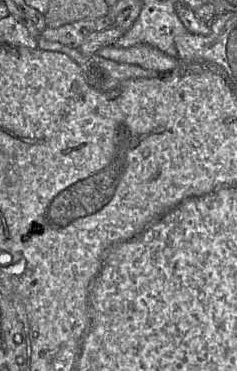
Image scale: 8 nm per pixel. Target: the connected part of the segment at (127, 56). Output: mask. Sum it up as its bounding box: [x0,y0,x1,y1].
[96,43,180,74]

